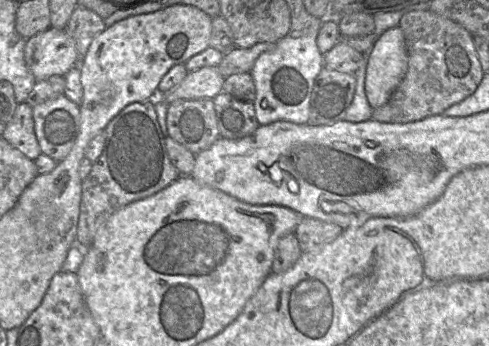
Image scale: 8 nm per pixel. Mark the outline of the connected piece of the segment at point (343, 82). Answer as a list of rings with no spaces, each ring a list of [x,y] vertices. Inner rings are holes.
[[[323,66],[313,84],[307,124],[332,125],[344,120],[353,100],[355,88],[355,74],[343,73]]]

